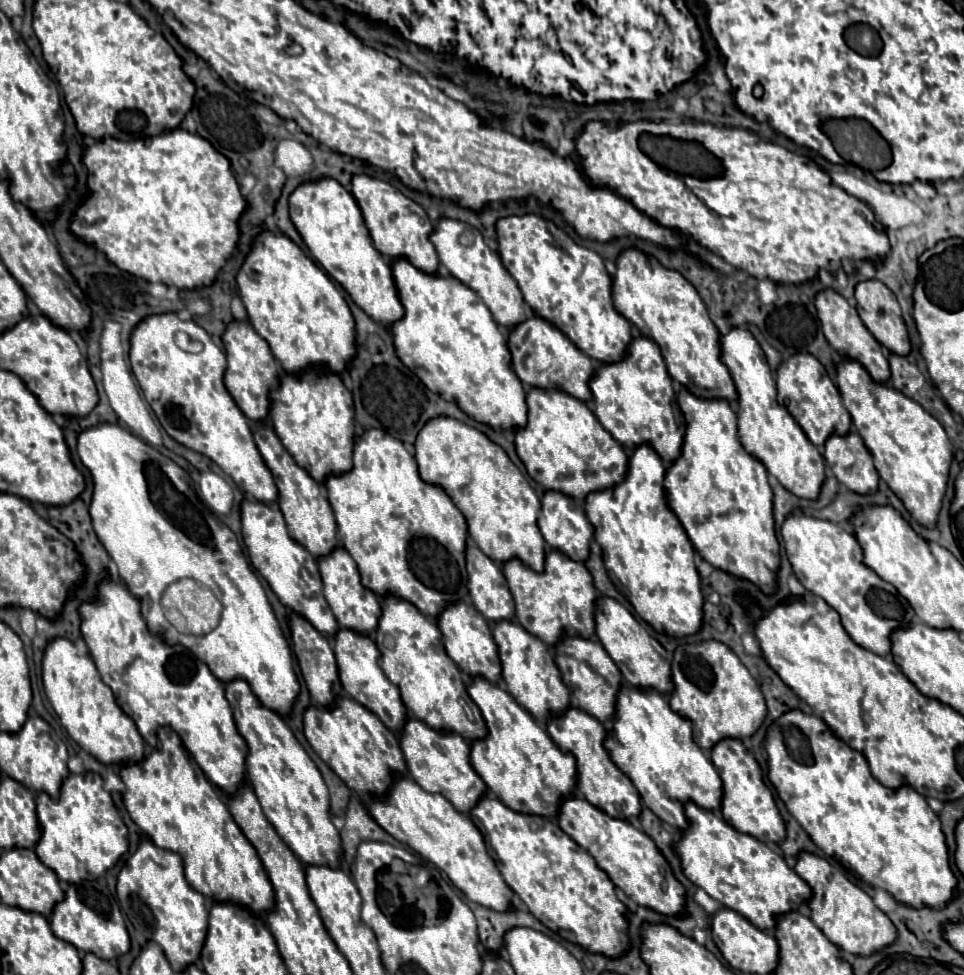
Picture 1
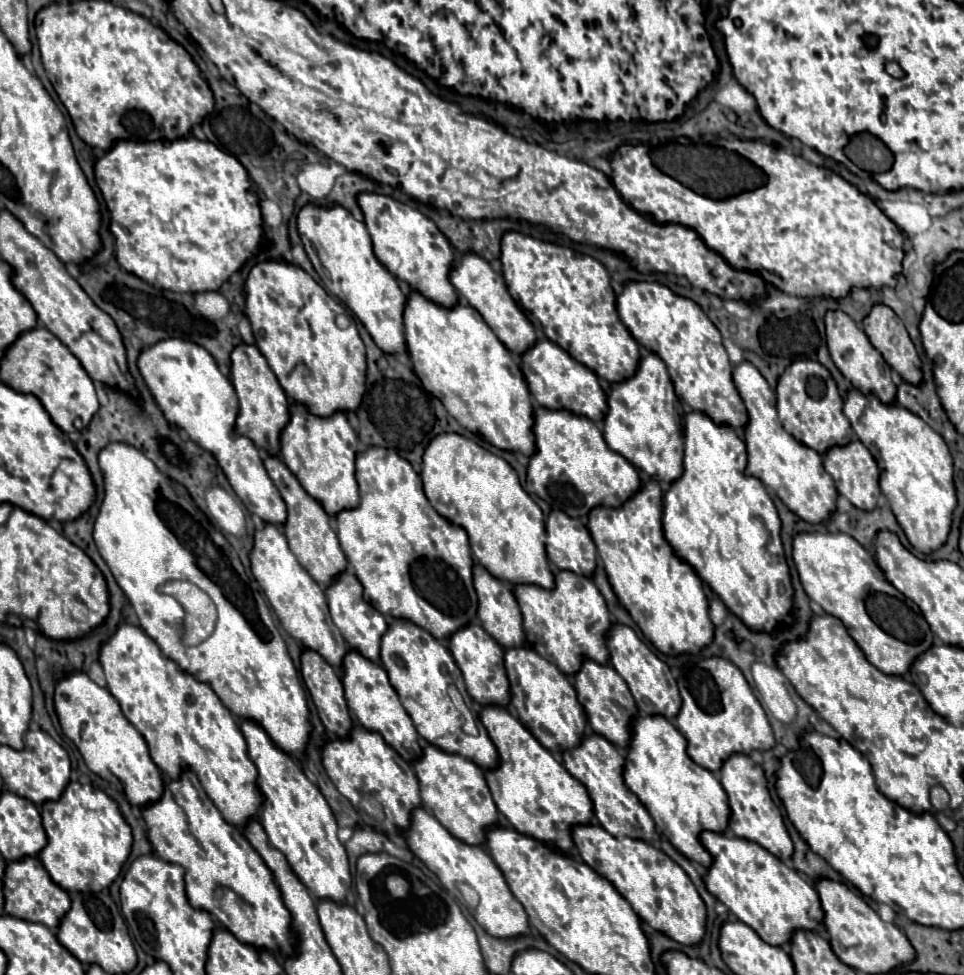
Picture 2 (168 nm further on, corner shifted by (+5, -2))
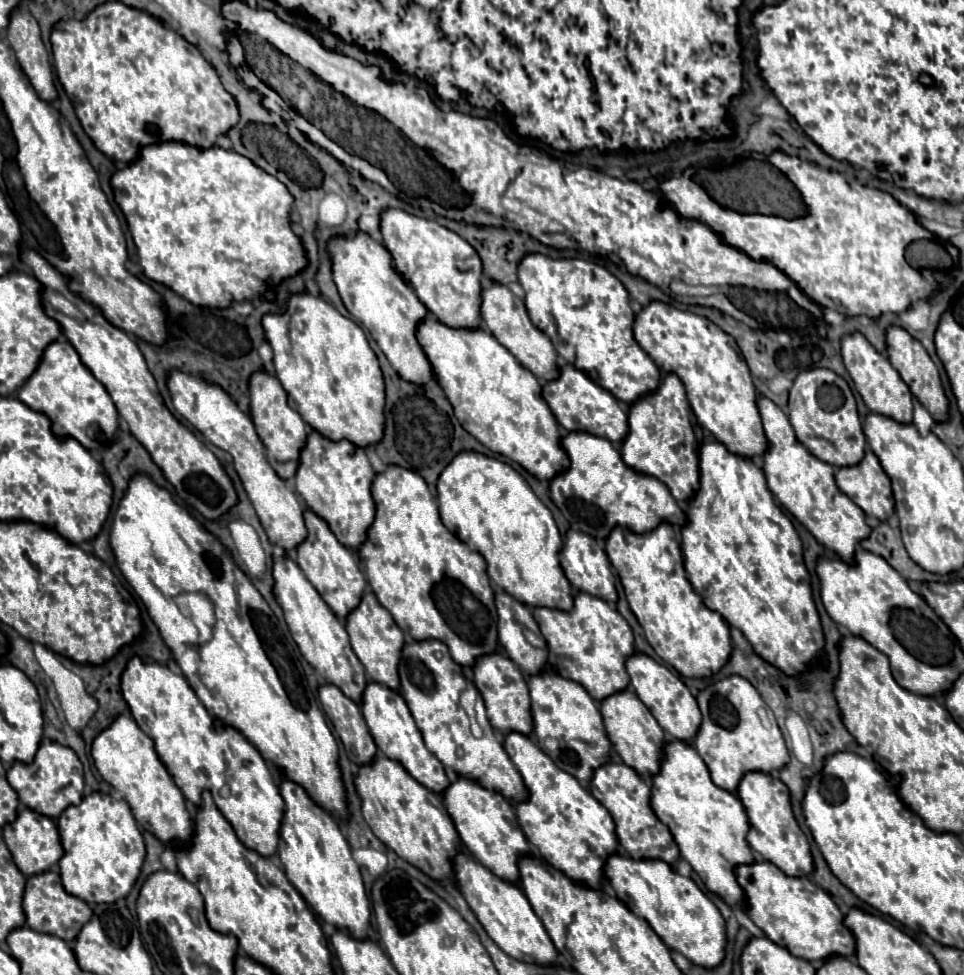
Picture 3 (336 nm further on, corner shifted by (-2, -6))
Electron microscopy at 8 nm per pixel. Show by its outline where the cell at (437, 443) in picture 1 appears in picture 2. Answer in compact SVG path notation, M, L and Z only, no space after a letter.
M439 434L423 454L421 480L431 506L451 524L461 526L467 532L473 556L483 568L487 568L491 576L507 584L537 584L545 590L555 588L553 570L545 554L545 516L531 496L521 488L517 472L503 458L491 454L465 436Z

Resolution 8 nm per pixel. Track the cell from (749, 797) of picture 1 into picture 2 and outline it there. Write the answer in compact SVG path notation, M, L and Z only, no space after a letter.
M733 754L721 768L721 786L729 796L729 804L731 804L729 828L735 832L735 836L757 842L759 846L763 846L783 862L789 860L793 856L793 842L787 834L777 804L771 800L763 768L757 766L747 754Z

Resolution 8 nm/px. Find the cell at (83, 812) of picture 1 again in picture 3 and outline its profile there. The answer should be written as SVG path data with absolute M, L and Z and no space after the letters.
M90 792L88 796L82 798L78 806L68 806L60 814L58 834L64 848L64 856L60 858L58 866L60 866L60 878L64 884L64 890L68 890L68 894L78 896L84 902L100 904L100 902L114 902L118 898L124 898L130 892L130 888L134 886L140 874L140 866L142 866L146 850L144 850L142 832L138 830L136 820L126 800L116 800L102 792Z

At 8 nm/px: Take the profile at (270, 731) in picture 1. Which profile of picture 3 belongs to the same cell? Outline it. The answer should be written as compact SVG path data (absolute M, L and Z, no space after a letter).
M282 778L280 794L286 802L286 810L280 826L278 856L284 864L288 880L324 922L350 932L350 936L358 940L366 938L370 902L366 898L360 868L352 858L350 846L340 832L340 826L334 822L332 814L320 808L300 784Z

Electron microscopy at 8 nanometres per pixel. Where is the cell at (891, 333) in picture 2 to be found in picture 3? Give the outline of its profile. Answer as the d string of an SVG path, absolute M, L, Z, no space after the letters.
M890 326L886 328L886 354L890 364L898 370L900 378L908 384L908 388L912 390L912 394L920 400L920 404L926 406L926 410L932 414L932 418L936 422L946 420L948 416L948 400L944 396L942 384L940 384L940 376L938 376L938 368L934 366L934 362L930 360L928 352L924 350L924 346L912 338L904 328L900 326Z

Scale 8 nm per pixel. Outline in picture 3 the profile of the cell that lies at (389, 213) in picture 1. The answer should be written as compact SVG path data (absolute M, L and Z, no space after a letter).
M386 208L380 214L384 246L392 254L394 270L416 292L422 304L450 328L480 326L480 276L482 262L476 250L452 230L434 220L418 218L400 208Z

